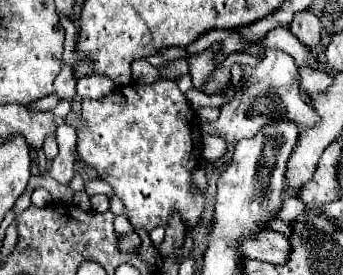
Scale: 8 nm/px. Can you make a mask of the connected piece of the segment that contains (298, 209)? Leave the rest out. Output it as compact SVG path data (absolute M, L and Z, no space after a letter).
M292 196L292 198L286 198L286 200L284 200L284 204L280 206L276 218L284 220L284 222L292 222L298 214L302 214L302 212L306 212L306 210L308 210L308 208L302 206L302 204L298 202L298 198Z

